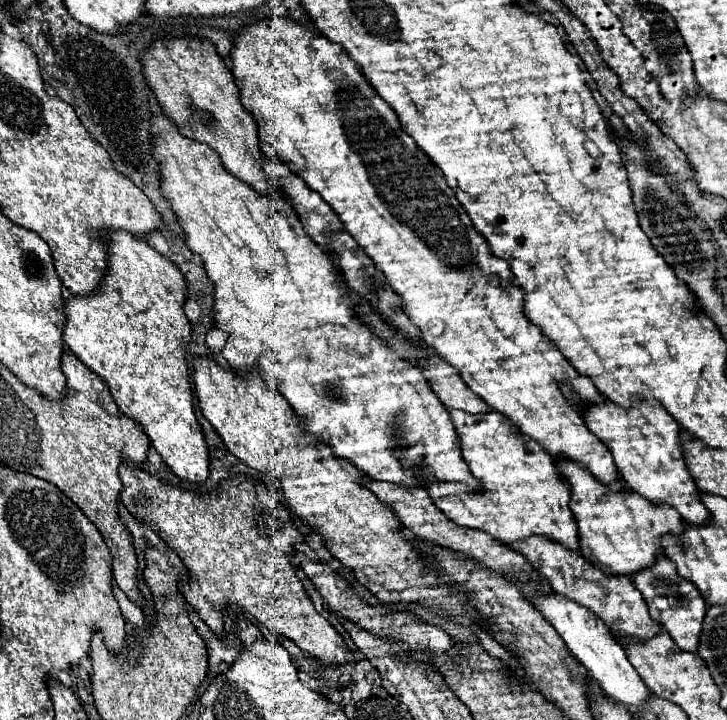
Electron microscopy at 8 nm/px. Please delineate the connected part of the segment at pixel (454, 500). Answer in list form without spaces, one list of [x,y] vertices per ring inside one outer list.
[[[451,410],[451,420],[461,440],[463,460],[469,464],[471,474],[481,480],[481,492],[469,494],[463,484],[437,484],[431,472],[427,472],[429,480],[425,480],[425,488],[437,508],[455,524],[483,530],[505,546],[537,534],[551,538],[567,550],[577,550],[577,522],[569,510],[571,490],[559,472],[557,460],[533,440],[521,436],[517,426],[499,412],[467,414]]]

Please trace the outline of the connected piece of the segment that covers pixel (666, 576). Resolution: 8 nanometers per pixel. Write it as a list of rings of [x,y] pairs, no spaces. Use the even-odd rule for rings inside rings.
[[[661,556],[661,560],[657,560],[657,564],[653,564],[653,568],[649,568],[649,572],[641,572],[641,576],[637,576],[637,580],[633,580],[633,584],[639,592],[643,592],[645,600],[649,604],[651,618],[657,620],[669,632],[669,636],[675,640],[675,644],[685,652],[697,652],[699,634],[701,634],[701,626],[703,626],[703,618],[705,618],[707,608],[705,608],[705,602],[701,600],[701,594],[697,594],[697,590],[687,580],[681,580],[681,576],[677,576],[673,562],[667,556]],[[655,596],[667,596],[669,610],[659,612],[653,606],[653,602],[649,602]]]

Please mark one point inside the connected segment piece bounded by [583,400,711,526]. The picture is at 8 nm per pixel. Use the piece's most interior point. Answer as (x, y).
(645, 441)

